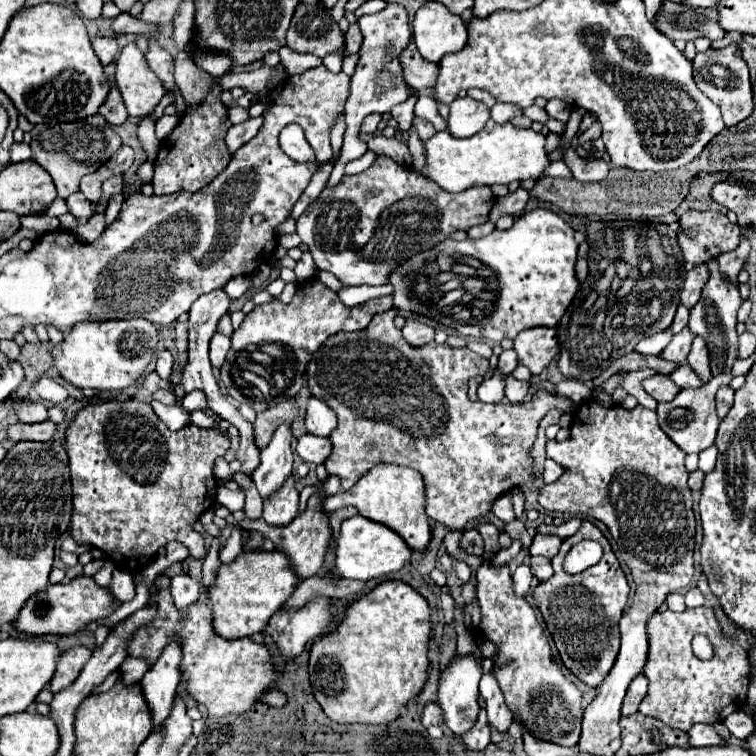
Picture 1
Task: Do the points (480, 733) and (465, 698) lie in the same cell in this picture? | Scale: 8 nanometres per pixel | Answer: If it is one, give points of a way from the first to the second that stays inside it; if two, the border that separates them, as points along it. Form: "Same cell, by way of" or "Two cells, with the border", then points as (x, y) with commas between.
Two cells, with the border (461, 736), (467, 734), (467, 732), (474, 726), (474, 723), (476, 723), (476, 719), (478, 718), (481, 709)

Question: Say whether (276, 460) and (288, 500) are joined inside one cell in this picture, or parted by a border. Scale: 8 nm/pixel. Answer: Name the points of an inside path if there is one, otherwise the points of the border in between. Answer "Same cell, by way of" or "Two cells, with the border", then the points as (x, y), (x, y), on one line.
Two cells, with the border (263, 500), (279, 491), (284, 481), (289, 476), (294, 475)

